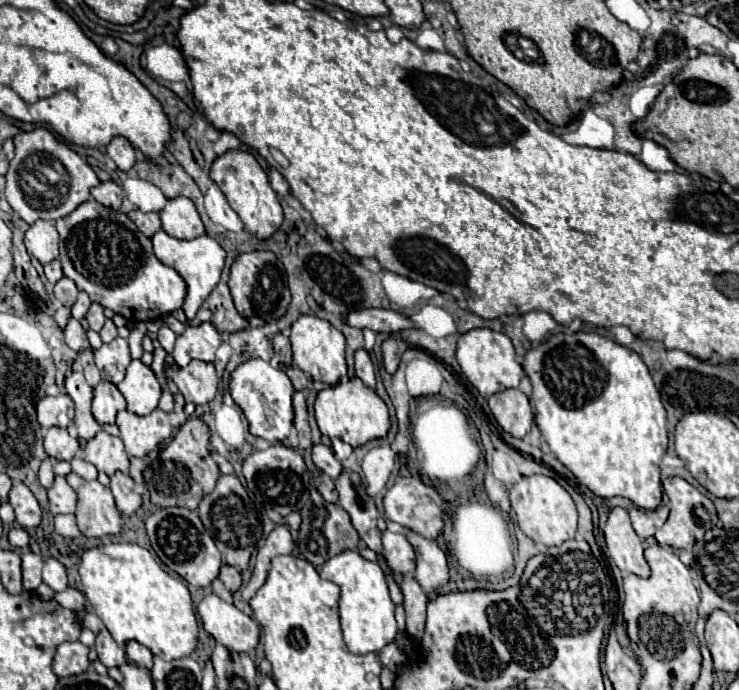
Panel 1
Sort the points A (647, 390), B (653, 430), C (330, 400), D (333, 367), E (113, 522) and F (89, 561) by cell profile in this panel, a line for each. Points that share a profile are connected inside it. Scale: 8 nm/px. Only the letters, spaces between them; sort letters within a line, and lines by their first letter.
A B
C
D
E
F

